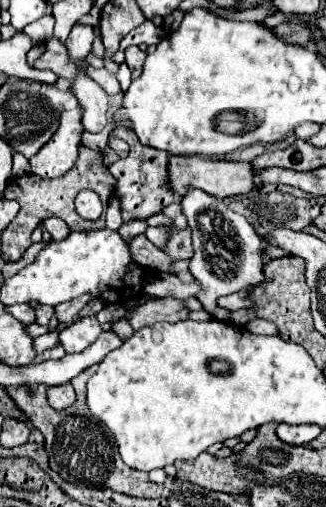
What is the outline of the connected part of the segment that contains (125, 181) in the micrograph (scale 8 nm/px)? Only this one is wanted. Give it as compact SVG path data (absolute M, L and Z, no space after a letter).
M119 129L119 133L111 133L111 137L123 137L123 141L127 141L131 147L125 159L109 167L109 173L117 179L115 191L121 199L121 217L125 223L161 213L169 203L179 199L175 197L175 193L167 193L167 153L159 153L159 149L147 149L145 145L139 145L139 141L135 141L131 133L123 133L123 129Z

